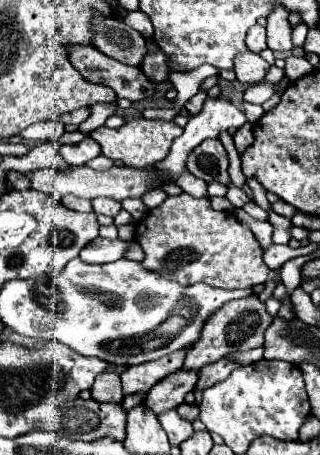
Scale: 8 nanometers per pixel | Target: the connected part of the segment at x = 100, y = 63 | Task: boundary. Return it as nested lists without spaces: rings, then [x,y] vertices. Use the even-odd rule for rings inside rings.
[[[74,45],[70,47],[70,63],[92,83],[102,83],[102,85],[108,85],[116,91],[118,99],[126,97],[130,101],[140,101],[144,97],[148,97],[152,91],[154,91],[154,83],[148,81],[144,77],[144,73],[138,69],[138,67],[130,67],[130,65],[124,65],[124,63],[118,63],[114,59],[110,59],[108,55],[100,53],[94,45]]]

